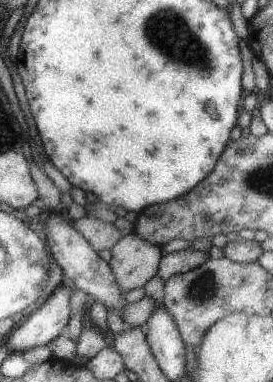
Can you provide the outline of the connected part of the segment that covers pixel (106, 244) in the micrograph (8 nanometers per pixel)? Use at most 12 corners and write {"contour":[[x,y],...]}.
{"contour":[[87,215],[74,228],[93,248],[111,250],[124,236],[115,223]]}

